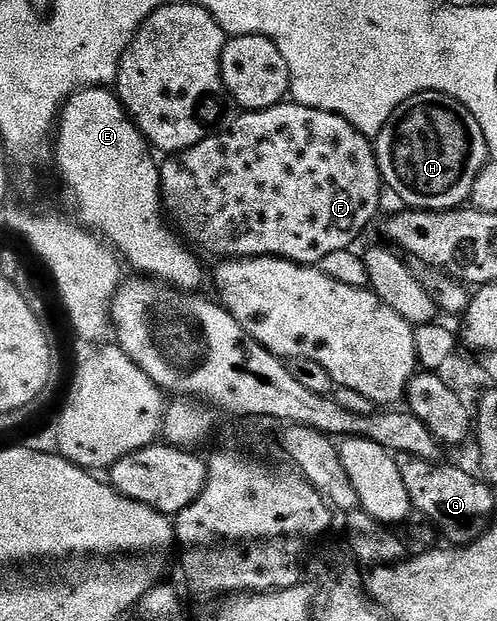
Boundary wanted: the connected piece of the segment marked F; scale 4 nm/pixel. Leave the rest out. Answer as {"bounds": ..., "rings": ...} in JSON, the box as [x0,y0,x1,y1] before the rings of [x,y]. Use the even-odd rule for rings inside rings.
{"bounds":[159,101,385,265],"rings":[[[284,101],[264,111],[243,111],[240,116],[240,119],[232,118],[229,126],[220,131],[218,135],[210,135],[205,141],[172,154],[164,158],[167,159],[165,161],[162,160],[159,176],[161,177],[163,210],[169,216],[170,222],[181,232],[182,238],[190,241],[196,248],[204,247],[211,255],[223,255],[219,257],[240,259],[270,257],[288,259],[291,263],[304,265],[318,265],[322,259],[329,257],[329,253],[337,253],[337,249],[354,248],[355,238],[374,221],[375,214],[379,211],[379,198],[385,195],[383,174],[379,172],[372,140],[362,135],[349,121],[345,121],[345,117],[337,113],[306,107],[294,101]]]}

